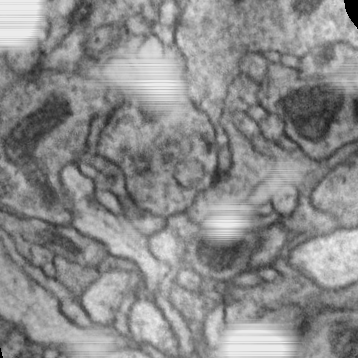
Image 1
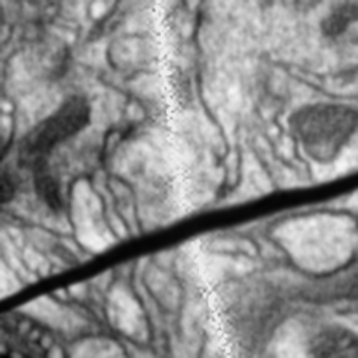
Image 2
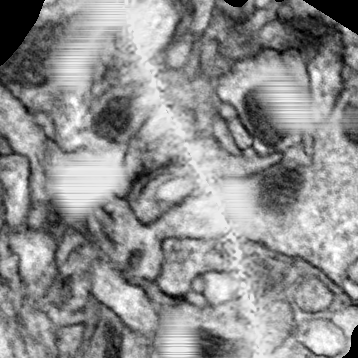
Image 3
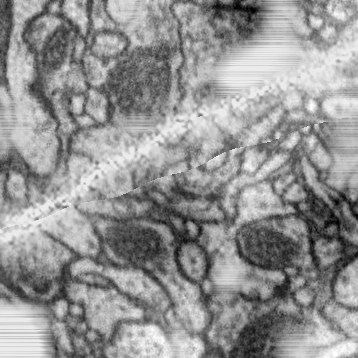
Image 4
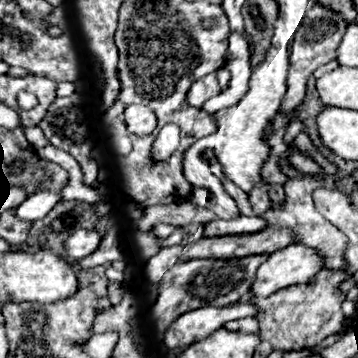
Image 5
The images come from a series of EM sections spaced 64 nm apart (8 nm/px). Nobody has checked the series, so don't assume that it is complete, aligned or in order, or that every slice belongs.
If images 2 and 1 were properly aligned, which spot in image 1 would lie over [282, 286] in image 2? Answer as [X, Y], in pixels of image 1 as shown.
[310, 304]

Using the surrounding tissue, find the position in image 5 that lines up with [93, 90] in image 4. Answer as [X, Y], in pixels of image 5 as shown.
[213, 71]

